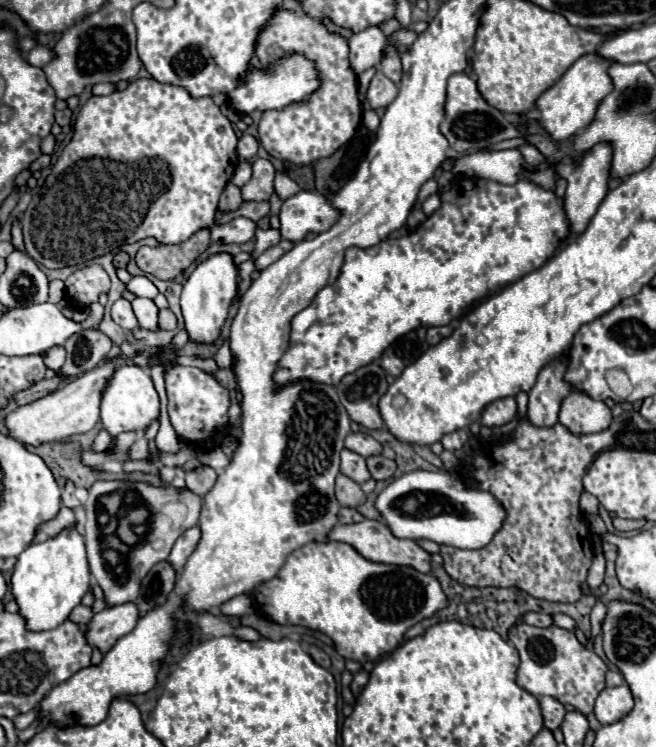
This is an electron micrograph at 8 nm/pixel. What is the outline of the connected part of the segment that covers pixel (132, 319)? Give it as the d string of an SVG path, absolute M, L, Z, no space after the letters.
M118 298L118 300L114 302L114 306L112 306L112 310L110 310L110 316L112 316L112 320L114 320L120 328L124 328L126 332L130 332L132 328L138 326L138 320L136 320L136 316L134 316L134 312L132 312L132 306L130 306L130 302L128 302L126 298Z

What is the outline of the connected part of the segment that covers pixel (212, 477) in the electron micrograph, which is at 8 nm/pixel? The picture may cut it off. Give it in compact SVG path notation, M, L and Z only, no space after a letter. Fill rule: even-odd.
M198 466L184 474L186 474L186 486L198 496L204 496L216 482L216 472L210 466Z

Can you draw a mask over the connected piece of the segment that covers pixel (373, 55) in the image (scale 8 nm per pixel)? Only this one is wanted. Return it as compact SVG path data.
M366 28L364 32L358 32L348 40L348 48L350 48L348 60L356 76L380 64L384 44L386 44L386 36L382 34L380 28Z

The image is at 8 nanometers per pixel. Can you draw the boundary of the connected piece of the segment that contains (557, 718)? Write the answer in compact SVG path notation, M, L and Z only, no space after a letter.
M542 696L540 698L540 708L542 708L542 716L544 716L544 726L548 730L556 730L562 720L564 720L564 704L560 704L556 698L552 696Z

